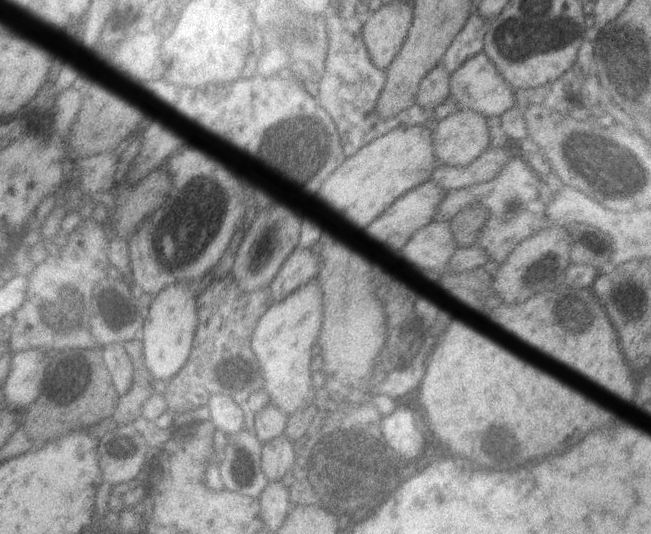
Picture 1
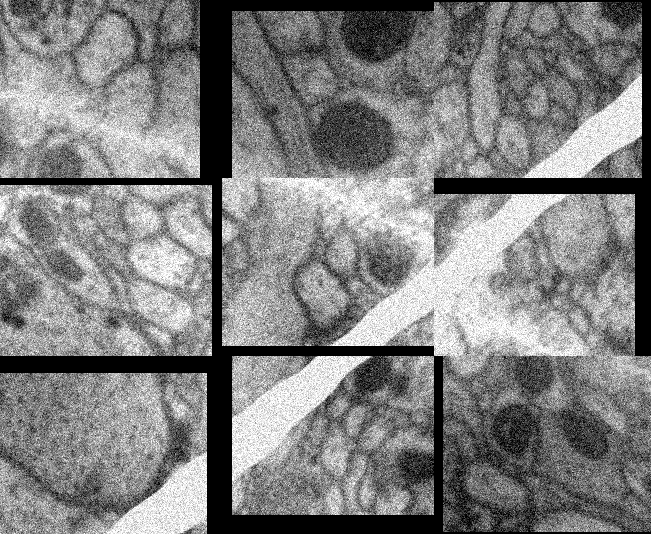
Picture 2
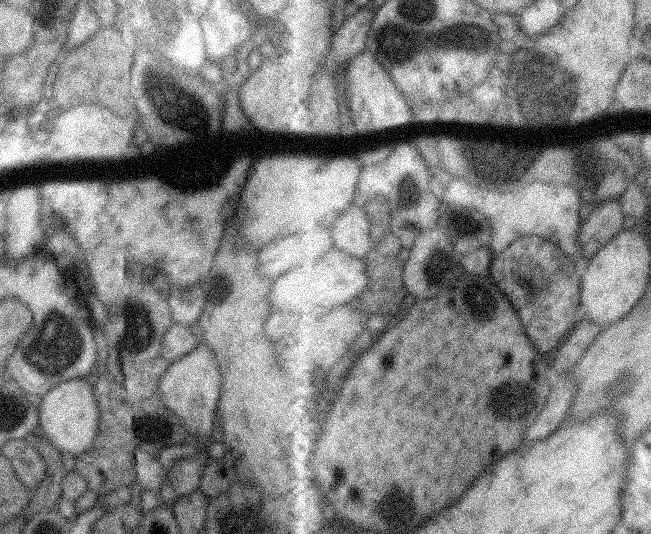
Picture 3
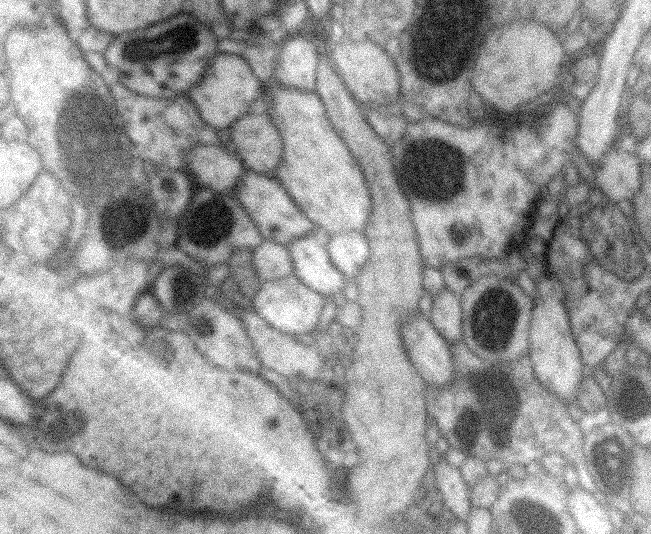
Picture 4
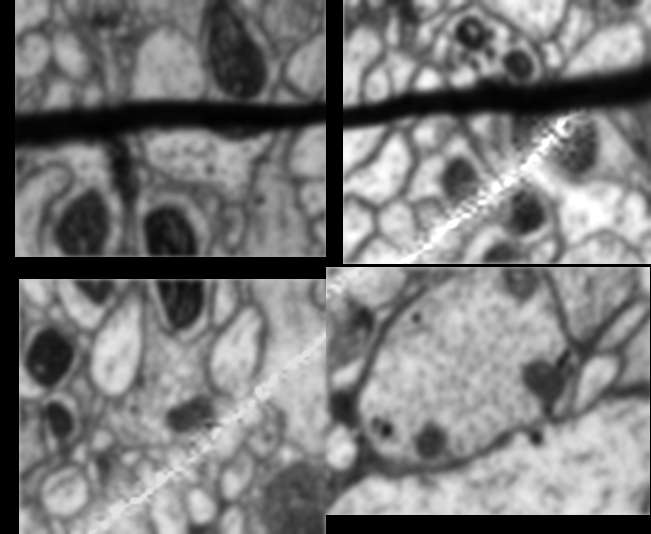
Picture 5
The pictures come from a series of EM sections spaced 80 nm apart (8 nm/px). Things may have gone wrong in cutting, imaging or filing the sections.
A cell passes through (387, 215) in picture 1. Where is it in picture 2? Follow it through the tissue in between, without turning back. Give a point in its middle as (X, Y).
(138, 170)

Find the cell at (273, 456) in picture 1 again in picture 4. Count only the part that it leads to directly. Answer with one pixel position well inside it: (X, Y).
(456, 496)

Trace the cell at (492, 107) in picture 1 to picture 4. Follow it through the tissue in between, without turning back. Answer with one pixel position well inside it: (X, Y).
(230, 87)

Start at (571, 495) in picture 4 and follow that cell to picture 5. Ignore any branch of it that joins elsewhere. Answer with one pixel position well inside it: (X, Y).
(64, 493)

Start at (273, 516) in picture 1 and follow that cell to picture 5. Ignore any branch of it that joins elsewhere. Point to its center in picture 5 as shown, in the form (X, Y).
(231, 524)

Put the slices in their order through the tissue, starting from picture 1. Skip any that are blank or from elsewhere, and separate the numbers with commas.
1, 3, 5, 2, 4

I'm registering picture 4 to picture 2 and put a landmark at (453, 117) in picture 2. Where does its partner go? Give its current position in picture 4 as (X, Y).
(559, 150)

